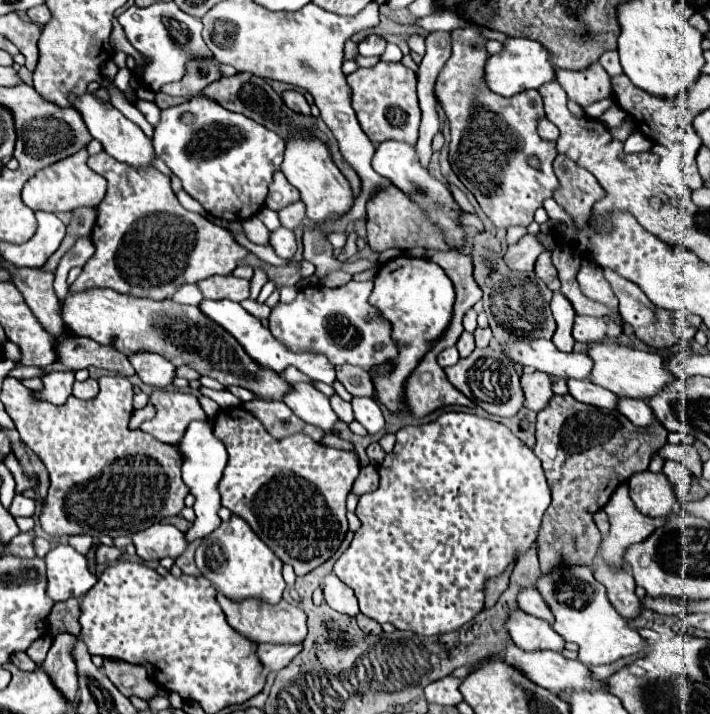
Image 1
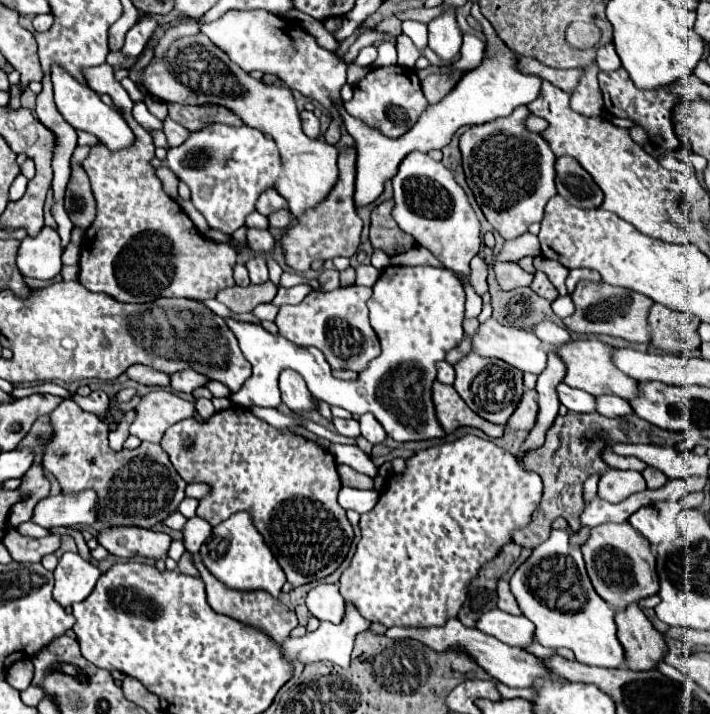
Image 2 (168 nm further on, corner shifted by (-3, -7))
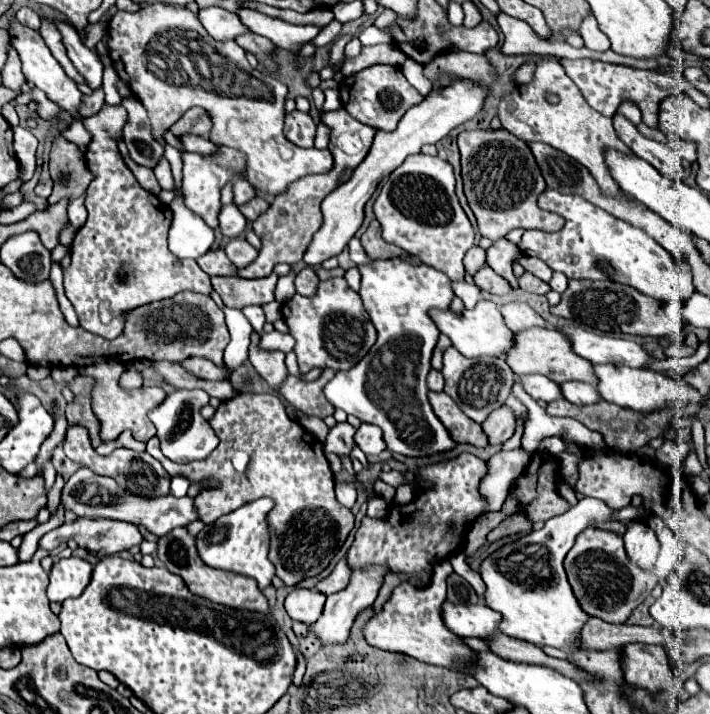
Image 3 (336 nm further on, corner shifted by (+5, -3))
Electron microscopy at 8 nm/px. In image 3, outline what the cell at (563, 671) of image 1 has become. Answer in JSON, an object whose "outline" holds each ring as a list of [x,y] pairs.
{"outline":[[[443,559],[437,563],[435,579],[429,587],[417,589],[409,585],[407,581],[401,581],[393,591],[391,597],[383,603],[381,613],[375,613],[363,627],[363,637],[371,647],[391,651],[391,653],[403,653],[407,657],[413,657],[421,663],[429,665],[441,665],[441,667],[455,667],[459,661],[471,663],[473,651],[459,641],[457,635],[453,635],[445,623],[441,623],[441,603],[445,599],[445,579],[453,573],[449,559]]]}

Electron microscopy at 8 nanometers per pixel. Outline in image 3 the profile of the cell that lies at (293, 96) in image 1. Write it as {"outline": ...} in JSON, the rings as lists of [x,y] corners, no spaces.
{"outline":[[[291,111],[285,117],[285,137],[297,145],[297,147],[313,147],[315,141],[315,129],[317,125],[313,123],[313,119],[309,117],[309,113],[301,113],[301,111]]]}

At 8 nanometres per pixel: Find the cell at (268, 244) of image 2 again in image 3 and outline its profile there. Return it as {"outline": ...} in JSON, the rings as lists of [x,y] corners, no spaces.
{"outline":[[[223,205],[219,211],[219,229],[225,237],[239,237],[245,229],[247,221],[235,205]]]}

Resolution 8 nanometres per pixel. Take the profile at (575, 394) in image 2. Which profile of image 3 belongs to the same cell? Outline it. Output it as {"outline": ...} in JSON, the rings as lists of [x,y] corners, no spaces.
{"outline":[[[517,375],[515,377],[517,383],[523,385],[523,389],[533,397],[533,399],[543,399],[543,401],[553,401],[553,399],[561,399],[561,389],[557,383],[553,383],[551,379],[545,379],[543,375]]]}

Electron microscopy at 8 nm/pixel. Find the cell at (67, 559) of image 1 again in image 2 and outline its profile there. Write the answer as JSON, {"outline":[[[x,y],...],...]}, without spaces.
{"outline":[[[65,553],[59,559],[53,575],[55,575],[53,599],[61,607],[69,607],[91,595],[97,579],[101,577],[101,571],[93,567],[89,561],[85,561],[79,553]]]}

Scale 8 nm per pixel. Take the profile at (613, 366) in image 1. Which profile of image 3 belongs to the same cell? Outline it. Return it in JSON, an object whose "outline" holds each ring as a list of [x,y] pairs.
{"outline":[[[531,327],[517,331],[513,335],[513,347],[505,355],[507,365],[511,367],[513,373],[539,373],[549,377],[555,383],[565,383],[565,381],[585,381],[593,385],[593,365],[587,359],[581,359],[579,355],[573,355],[569,341],[557,331],[557,329],[541,329],[541,327]]]}

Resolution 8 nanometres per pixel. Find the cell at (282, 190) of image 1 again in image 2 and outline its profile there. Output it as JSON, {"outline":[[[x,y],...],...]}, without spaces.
{"outline":[[[275,189],[265,191],[265,195],[261,195],[261,199],[257,201],[257,211],[259,211],[261,215],[267,215],[267,217],[269,217],[271,213],[283,209],[283,207],[287,207],[287,203],[285,203],[285,199],[283,199]]]}

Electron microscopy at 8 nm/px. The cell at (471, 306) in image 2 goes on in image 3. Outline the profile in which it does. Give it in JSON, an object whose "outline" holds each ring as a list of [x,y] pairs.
{"outline":[[[423,153],[405,159],[383,183],[373,203],[373,213],[381,223],[381,235],[387,243],[419,257],[425,265],[443,271],[449,279],[463,279],[463,255],[473,245],[475,231],[457,201],[453,167],[447,161]]]}

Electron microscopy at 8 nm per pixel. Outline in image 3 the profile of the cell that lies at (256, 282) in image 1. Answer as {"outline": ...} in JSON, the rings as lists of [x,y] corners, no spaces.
{"outline":[[[245,237],[231,239],[225,247],[225,253],[227,253],[227,257],[231,259],[231,263],[235,267],[245,267],[257,257],[257,249],[253,245],[249,245]]]}

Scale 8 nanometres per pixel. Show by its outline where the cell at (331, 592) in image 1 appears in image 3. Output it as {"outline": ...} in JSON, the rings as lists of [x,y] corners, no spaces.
{"outline":[[[293,589],[285,599],[285,611],[293,621],[301,621],[305,625],[313,625],[323,613],[325,597],[317,595],[317,591],[309,589]]]}

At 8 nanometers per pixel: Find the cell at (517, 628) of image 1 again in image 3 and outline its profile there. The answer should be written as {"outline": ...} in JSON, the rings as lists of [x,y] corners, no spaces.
{"outline":[[[443,601],[441,617],[445,627],[459,637],[487,637],[497,631],[497,615],[485,605],[463,605]]]}

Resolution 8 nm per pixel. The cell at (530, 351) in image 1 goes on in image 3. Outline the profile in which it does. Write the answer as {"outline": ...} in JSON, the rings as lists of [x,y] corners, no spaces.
{"outline":[[[481,299],[475,309],[465,309],[461,313],[453,313],[451,309],[431,309],[429,317],[433,319],[433,323],[439,327],[441,333],[445,333],[453,347],[465,355],[465,357],[477,357],[477,355],[497,355],[497,357],[505,357],[505,351],[511,347],[513,343],[513,331],[509,331],[503,323],[501,311],[493,301]]]}

